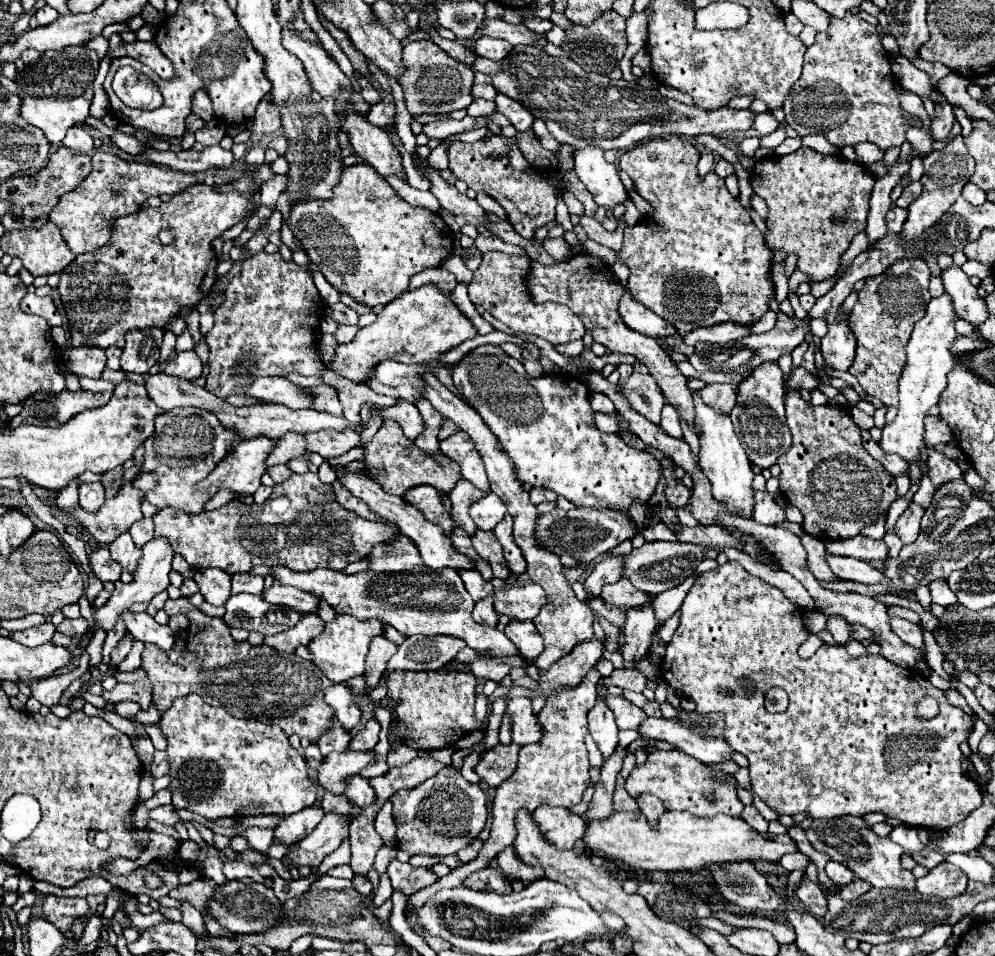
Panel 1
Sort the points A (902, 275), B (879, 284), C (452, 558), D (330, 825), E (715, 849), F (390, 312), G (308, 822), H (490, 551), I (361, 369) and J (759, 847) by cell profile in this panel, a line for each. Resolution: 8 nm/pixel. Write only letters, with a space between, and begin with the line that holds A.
A B
C
D
E J
F I
G
H

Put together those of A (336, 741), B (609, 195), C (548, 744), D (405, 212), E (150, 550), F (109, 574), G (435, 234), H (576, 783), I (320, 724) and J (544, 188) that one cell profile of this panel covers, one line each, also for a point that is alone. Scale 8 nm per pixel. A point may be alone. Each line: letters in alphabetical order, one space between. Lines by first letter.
A
B
C H
D G
E
F
I
J

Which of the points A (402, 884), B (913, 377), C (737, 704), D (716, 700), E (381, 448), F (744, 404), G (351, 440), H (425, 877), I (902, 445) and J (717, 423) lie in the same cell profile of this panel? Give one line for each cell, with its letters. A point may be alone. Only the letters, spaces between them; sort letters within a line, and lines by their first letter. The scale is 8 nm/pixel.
A H
B I
C D
E
F
G
J

